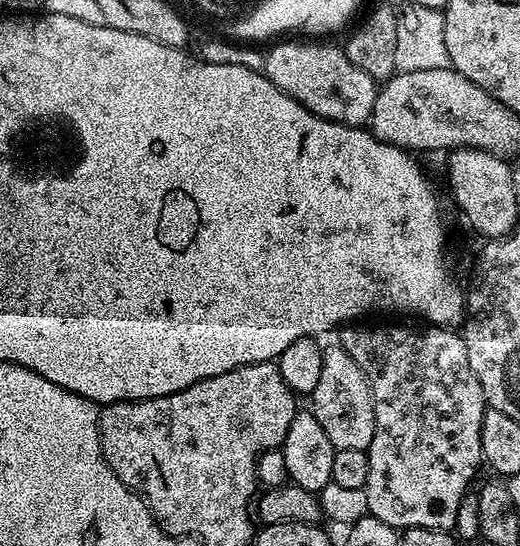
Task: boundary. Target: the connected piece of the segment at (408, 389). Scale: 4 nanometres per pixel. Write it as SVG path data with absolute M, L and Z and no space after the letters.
M355 322L350 326L344 327L342 331L338 333L337 343L349 355L353 358L353 362L357 362L357 366L361 366L361 370L365 374L365 378L369 382L369 390L371 391L371 397L373 398L373 406L375 407L375 429L373 430L373 442L367 447L366 454L369 458L369 478L367 479L366 494L368 496L368 513L376 516L381 522L385 522L390 528L396 530L402 530L404 528L412 528L413 526L425 526L426 528L446 528L448 530L454 529L455 523L457 522L457 506L461 506L461 498L465 498L469 495L469 489L471 483L476 483L475 475L479 472L479 464L484 463L483 451L481 450L481 422L483 421L483 415L486 414L487 399L485 394L481 390L481 382L477 382L477 374L473 374L473 366L469 366L469 350L465 350L465 342L463 341L462 335L458 331L452 330L447 326L422 326L423 328L406 328L403 324L363 324L367 322Z

